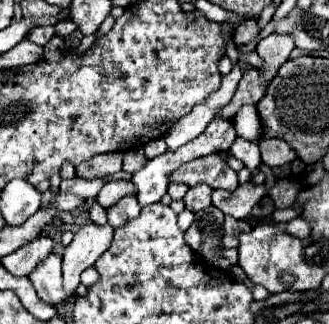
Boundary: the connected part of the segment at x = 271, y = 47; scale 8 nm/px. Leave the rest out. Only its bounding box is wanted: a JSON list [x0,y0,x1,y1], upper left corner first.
[256,34,294,80]

